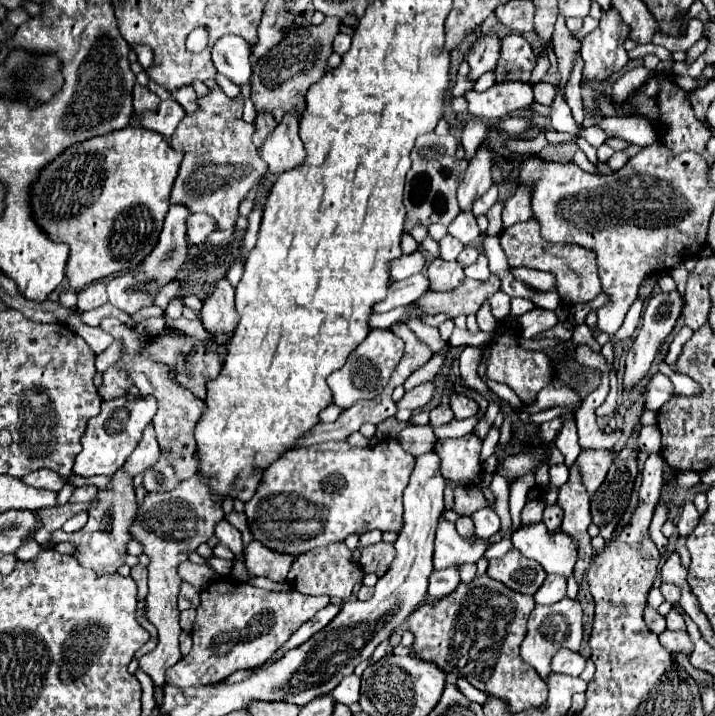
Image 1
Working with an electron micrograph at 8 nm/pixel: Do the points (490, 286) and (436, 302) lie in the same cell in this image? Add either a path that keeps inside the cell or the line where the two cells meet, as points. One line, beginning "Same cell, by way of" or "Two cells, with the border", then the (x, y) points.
Same cell, by way of (463, 299)

